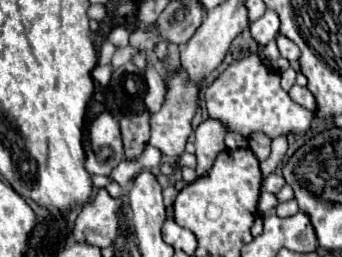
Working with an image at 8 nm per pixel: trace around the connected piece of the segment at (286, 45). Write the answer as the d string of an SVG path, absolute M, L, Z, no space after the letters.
M278 34L276 36L276 44L278 44L278 50L280 50L280 54L286 58L286 60L298 60L300 58L300 48L292 42L292 40L288 40L286 36L282 36L282 34Z

